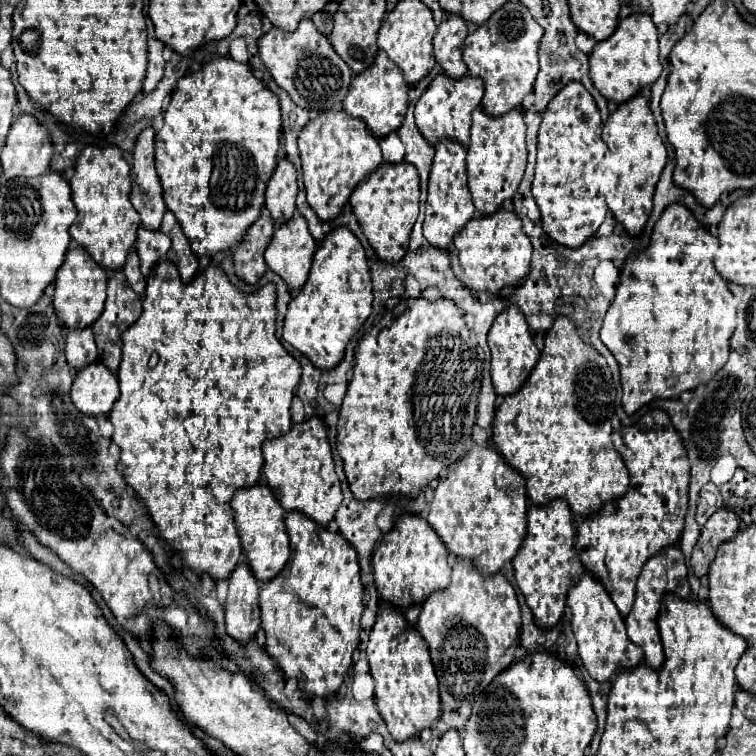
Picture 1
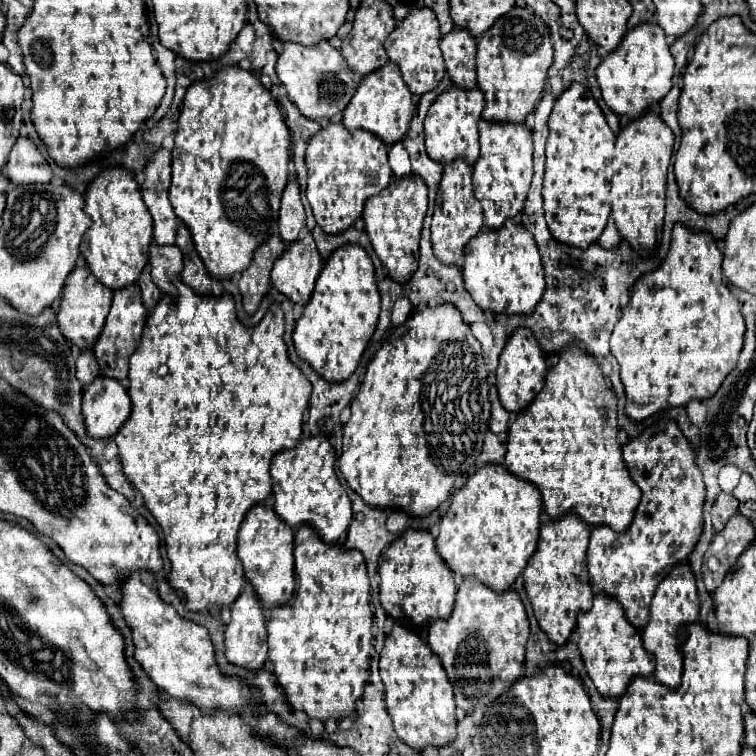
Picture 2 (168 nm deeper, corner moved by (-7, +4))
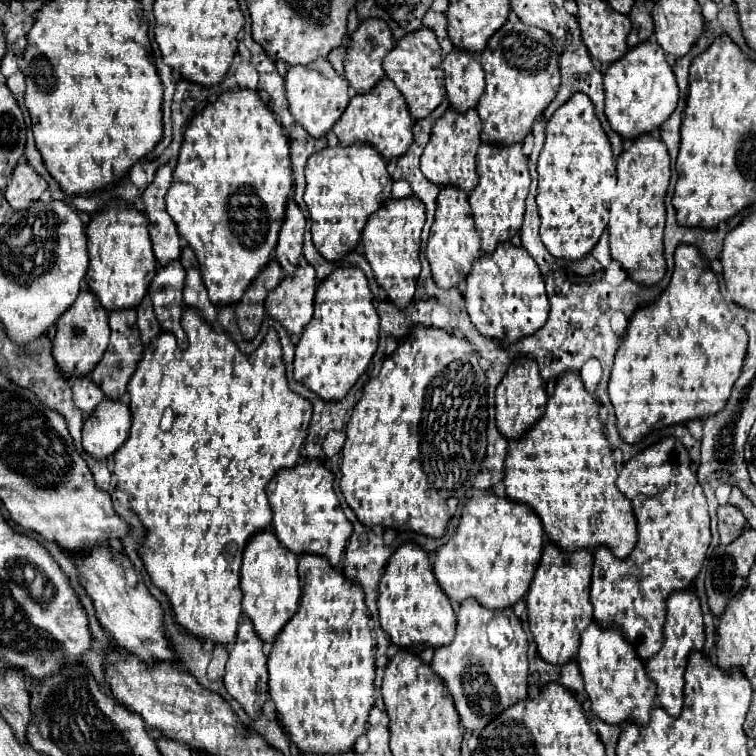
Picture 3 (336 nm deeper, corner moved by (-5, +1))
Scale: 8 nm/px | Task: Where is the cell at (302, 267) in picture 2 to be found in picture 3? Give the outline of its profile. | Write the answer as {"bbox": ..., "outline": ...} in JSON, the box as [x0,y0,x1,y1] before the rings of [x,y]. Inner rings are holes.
{"bbox":[265,264,315,334],"outline":[[[299,264],[297,270],[285,276],[277,288],[267,294],[265,308],[271,318],[277,318],[289,334],[301,334],[313,314],[315,270],[311,264]]]}

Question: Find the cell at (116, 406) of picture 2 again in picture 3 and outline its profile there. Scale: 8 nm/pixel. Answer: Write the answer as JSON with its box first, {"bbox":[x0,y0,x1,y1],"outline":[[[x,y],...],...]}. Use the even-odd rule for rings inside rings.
{"bbox":[83,398,131,460],"outline":[[[105,398],[85,418],[83,448],[97,460],[109,458],[129,436],[131,408],[121,400]]]}

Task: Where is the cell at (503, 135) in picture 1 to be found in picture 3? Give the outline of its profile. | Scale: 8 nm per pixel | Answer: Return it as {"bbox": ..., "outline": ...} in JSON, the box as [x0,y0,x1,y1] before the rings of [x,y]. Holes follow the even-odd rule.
{"bbox":[469,144,529,252],"outline":[[[481,144],[477,152],[477,174],[479,182],[469,194],[469,204],[475,218],[475,228],[481,236],[481,250],[493,252],[499,242],[511,240],[523,222],[525,198],[529,190],[529,170],[527,158],[521,144]]]}

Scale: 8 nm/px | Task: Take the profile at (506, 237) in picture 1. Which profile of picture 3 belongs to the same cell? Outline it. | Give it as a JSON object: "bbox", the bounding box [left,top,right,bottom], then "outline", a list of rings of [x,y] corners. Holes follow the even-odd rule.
{"bbox":[465,242,549,342],"outline":[[[501,242],[493,254],[481,254],[473,262],[473,270],[465,280],[467,312],[483,336],[515,342],[517,338],[537,332],[545,324],[549,312],[545,282],[539,266],[523,246]]]}

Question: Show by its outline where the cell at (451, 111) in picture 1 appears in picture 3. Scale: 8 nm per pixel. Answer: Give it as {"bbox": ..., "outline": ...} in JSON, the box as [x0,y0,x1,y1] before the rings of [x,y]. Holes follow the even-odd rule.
{"bbox":[421,108,481,192],"outline":[[[447,108],[445,114],[433,124],[431,138],[421,154],[421,172],[425,178],[439,186],[457,186],[467,192],[473,190],[477,184],[477,172],[475,172],[475,154],[481,144],[481,120],[475,108],[467,112],[457,112],[453,108]]]}

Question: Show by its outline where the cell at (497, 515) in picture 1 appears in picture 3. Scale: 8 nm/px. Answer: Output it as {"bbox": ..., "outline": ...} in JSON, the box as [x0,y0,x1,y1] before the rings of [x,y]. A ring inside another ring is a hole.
{"bbox":[435,490,543,610],"outline":[[[481,490],[467,500],[457,528],[437,550],[435,578],[453,604],[475,598],[491,610],[511,608],[529,590],[529,582],[541,560],[543,536],[541,518],[529,506],[509,502],[507,496],[497,496],[491,490]]]}

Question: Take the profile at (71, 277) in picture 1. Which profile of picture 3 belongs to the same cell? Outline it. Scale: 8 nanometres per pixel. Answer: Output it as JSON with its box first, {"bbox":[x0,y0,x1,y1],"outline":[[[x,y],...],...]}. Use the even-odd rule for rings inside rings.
{"bbox":[53,290,109,382],"outline":[[[81,290],[75,304],[57,320],[57,336],[53,340],[53,356],[63,376],[73,382],[79,374],[91,374],[93,366],[103,358],[109,344],[109,312],[101,306],[97,296],[91,290]]]}

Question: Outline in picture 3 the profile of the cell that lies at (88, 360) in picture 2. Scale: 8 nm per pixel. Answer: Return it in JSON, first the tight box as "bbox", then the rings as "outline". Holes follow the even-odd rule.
{"bbox":[73,376,103,414],"outline":[[[79,376],[73,382],[73,400],[77,408],[89,414],[103,400],[103,394],[101,394],[101,388],[89,376]]]}

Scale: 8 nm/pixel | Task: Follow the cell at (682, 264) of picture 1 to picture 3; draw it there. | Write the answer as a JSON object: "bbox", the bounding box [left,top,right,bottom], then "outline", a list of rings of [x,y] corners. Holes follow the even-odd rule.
{"bbox":[609,246,747,444],"outline":[[[677,246],[675,250],[675,270],[673,270],[673,278],[669,282],[669,286],[665,288],[665,292],[655,300],[655,302],[649,302],[641,308],[635,310],[635,314],[629,318],[629,326],[627,326],[627,334],[621,338],[621,344],[617,348],[617,354],[615,354],[615,360],[613,360],[613,370],[611,370],[611,378],[609,378],[609,398],[615,406],[615,416],[617,416],[617,430],[621,434],[621,438],[629,444],[641,440],[653,426],[669,426],[669,424],[681,424],[681,422],[687,422],[687,420],[693,420],[693,418],[707,418],[709,414],[717,414],[717,410],[721,410],[731,394],[731,388],[733,388],[733,382],[739,378],[741,374],[741,366],[743,366],[743,358],[747,354],[747,334],[745,334],[745,328],[731,316],[729,312],[729,306],[725,304],[725,300],[721,298],[721,292],[719,292],[719,280],[715,276],[715,272],[709,268],[709,264],[705,262],[705,258],[699,254],[699,250],[695,246]],[[671,320],[677,320],[679,322],[679,336],[673,338],[669,336],[667,332],[667,322]]]}

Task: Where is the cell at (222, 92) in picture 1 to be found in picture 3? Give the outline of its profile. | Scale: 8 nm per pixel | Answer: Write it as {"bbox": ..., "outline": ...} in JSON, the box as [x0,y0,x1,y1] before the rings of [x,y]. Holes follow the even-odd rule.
{"bbox":[165,90,293,306],"outline":[[[227,90],[213,104],[207,104],[201,112],[191,116],[165,202],[179,234],[197,256],[203,284],[215,306],[237,304],[249,282],[253,282],[261,266],[273,256],[291,186],[293,172],[289,162],[289,140],[285,138],[281,124],[275,120],[275,114],[259,98],[257,90]]]}

